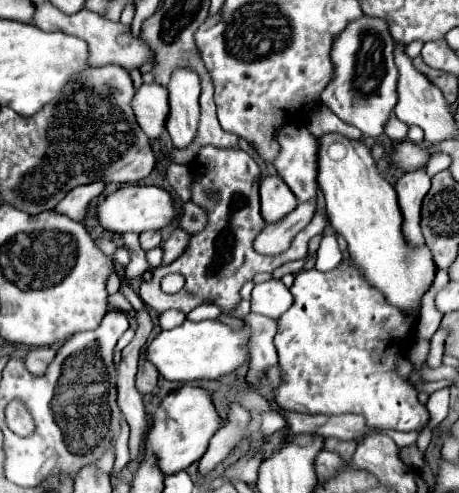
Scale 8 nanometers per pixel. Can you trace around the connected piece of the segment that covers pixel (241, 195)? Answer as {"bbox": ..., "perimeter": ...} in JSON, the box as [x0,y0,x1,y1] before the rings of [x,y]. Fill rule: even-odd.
{"bbox":[139,145,327,313],"perimeter":[[[207,145],[195,157],[193,171],[197,175],[197,183],[193,185],[191,201],[207,209],[209,223],[205,231],[191,237],[187,251],[177,261],[173,261],[171,265],[157,267],[153,271],[153,279],[143,281],[139,297],[145,301],[147,307],[155,309],[157,313],[165,313],[169,309],[189,313],[191,309],[199,307],[203,299],[213,299],[215,305],[223,309],[233,309],[241,301],[239,289],[243,287],[243,283],[251,281],[253,275],[257,273],[273,273],[287,261],[303,259],[307,255],[309,239],[323,233],[323,229],[327,227],[325,213],[317,211],[311,223],[293,239],[289,251],[275,257],[259,255],[251,247],[255,235],[259,235],[259,231],[265,227],[259,213],[259,195],[257,195],[261,169],[255,163],[255,159],[241,149],[217,149],[213,145]],[[169,273],[181,273],[185,277],[185,287],[175,295],[163,293],[159,285],[161,279]]]}

